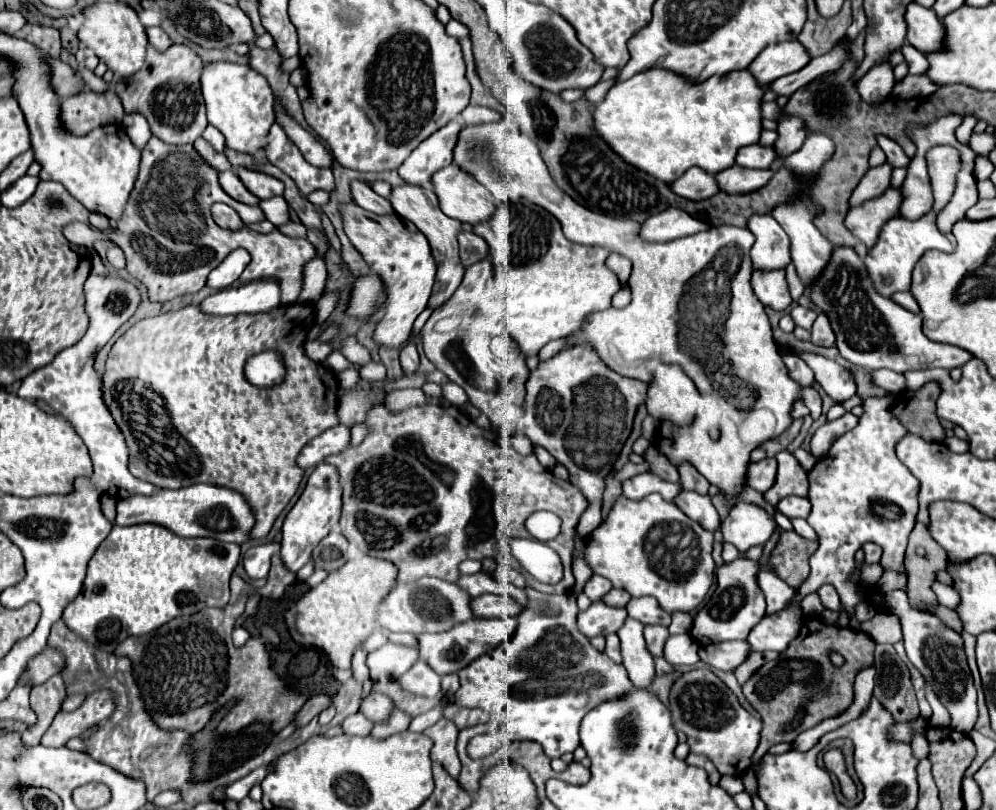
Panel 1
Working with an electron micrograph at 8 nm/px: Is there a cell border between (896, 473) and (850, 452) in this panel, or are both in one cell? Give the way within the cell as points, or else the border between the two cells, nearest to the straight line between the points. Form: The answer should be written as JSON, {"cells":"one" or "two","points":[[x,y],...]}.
{"cells":"one","points":[[885,482],[863,462]]}

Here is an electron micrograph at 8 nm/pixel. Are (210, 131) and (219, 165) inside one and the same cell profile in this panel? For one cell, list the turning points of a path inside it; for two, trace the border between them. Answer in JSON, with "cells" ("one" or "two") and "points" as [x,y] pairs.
{"cells":"two","points":[[202,137],[215,149],[215,152],[225,153]]}

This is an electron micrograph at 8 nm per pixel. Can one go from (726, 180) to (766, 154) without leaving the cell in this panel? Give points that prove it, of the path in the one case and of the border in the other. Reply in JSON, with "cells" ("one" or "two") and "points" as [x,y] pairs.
{"cells":"two","points":[[735,165],[749,170],[764,170],[774,168]]}

